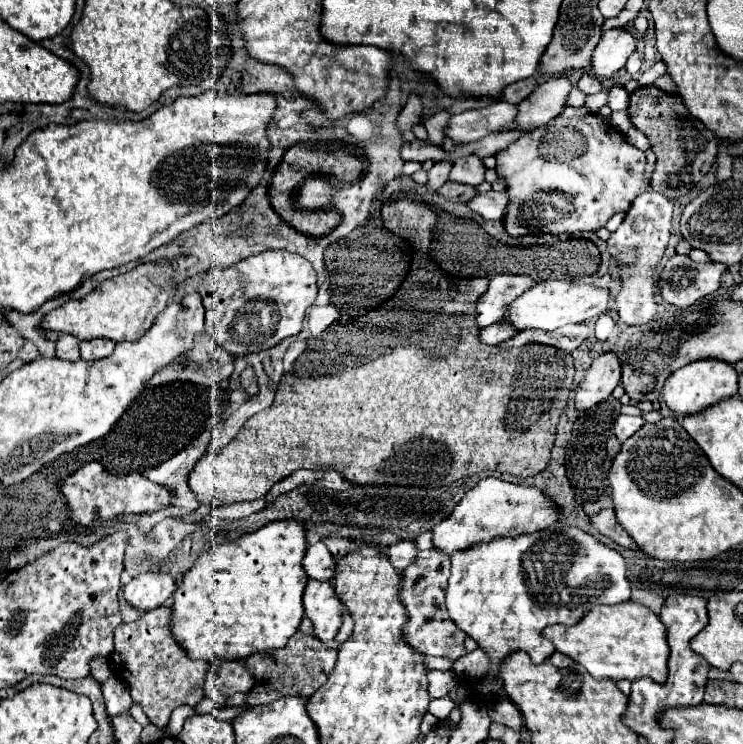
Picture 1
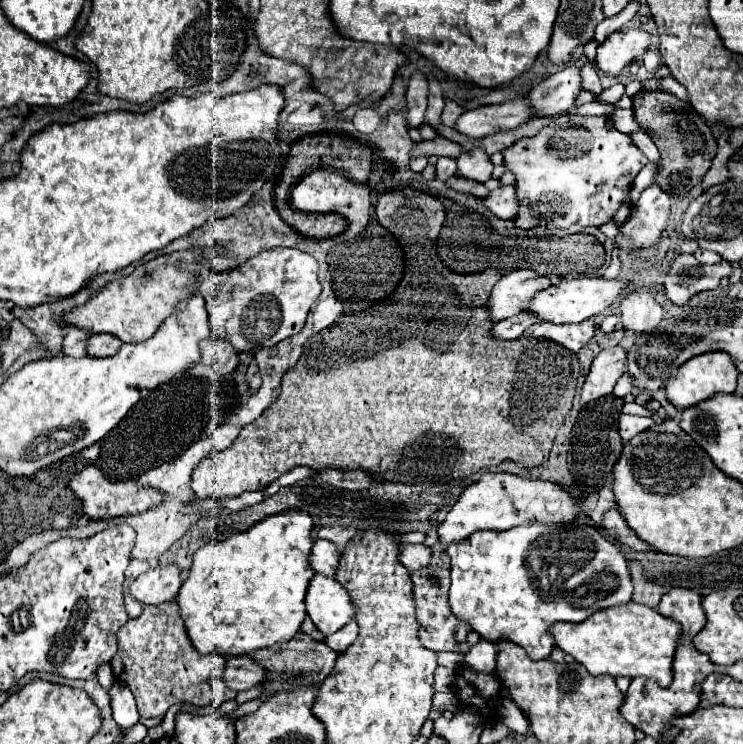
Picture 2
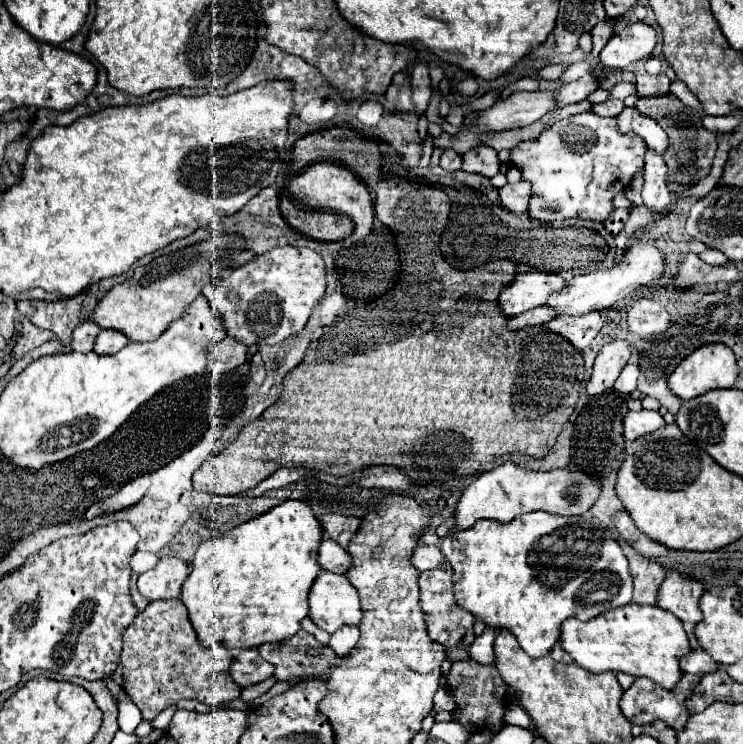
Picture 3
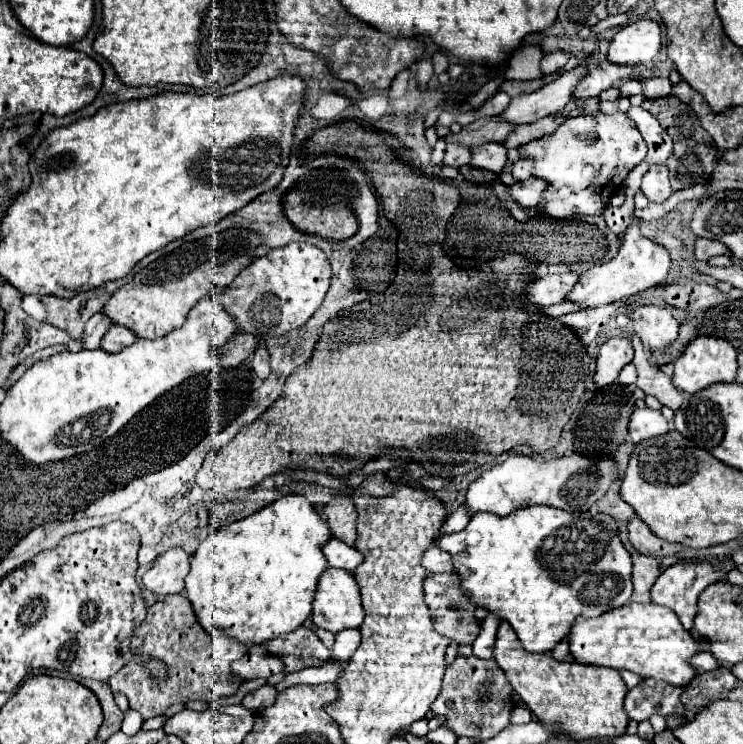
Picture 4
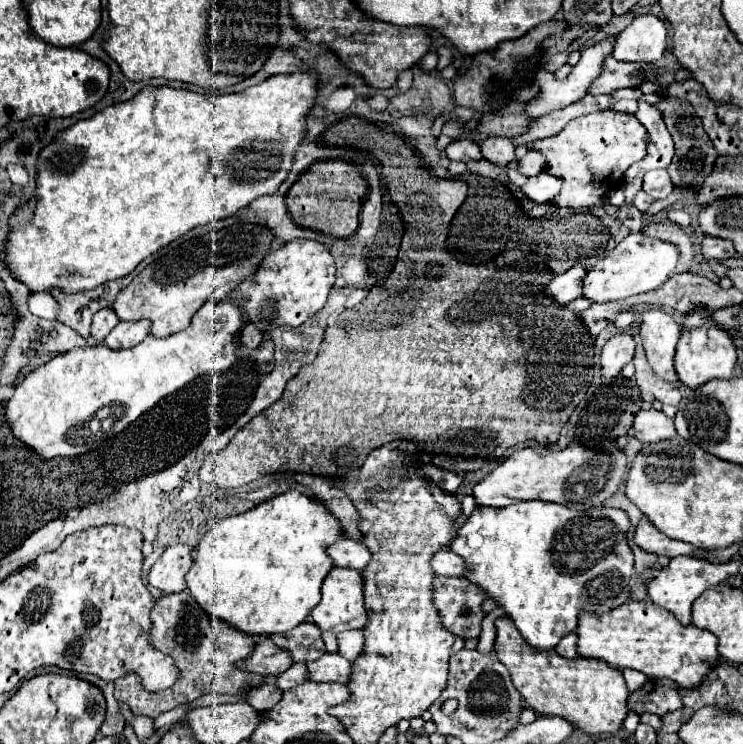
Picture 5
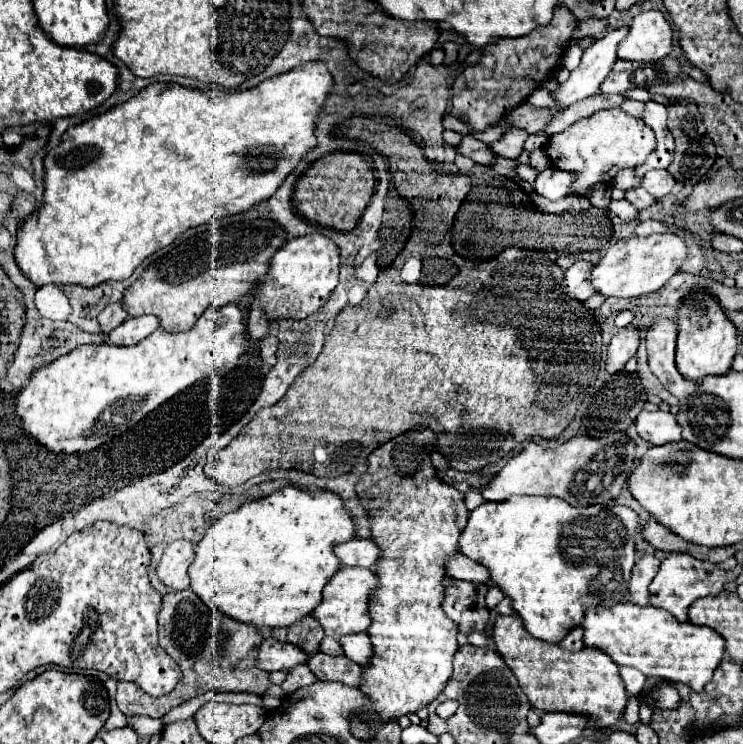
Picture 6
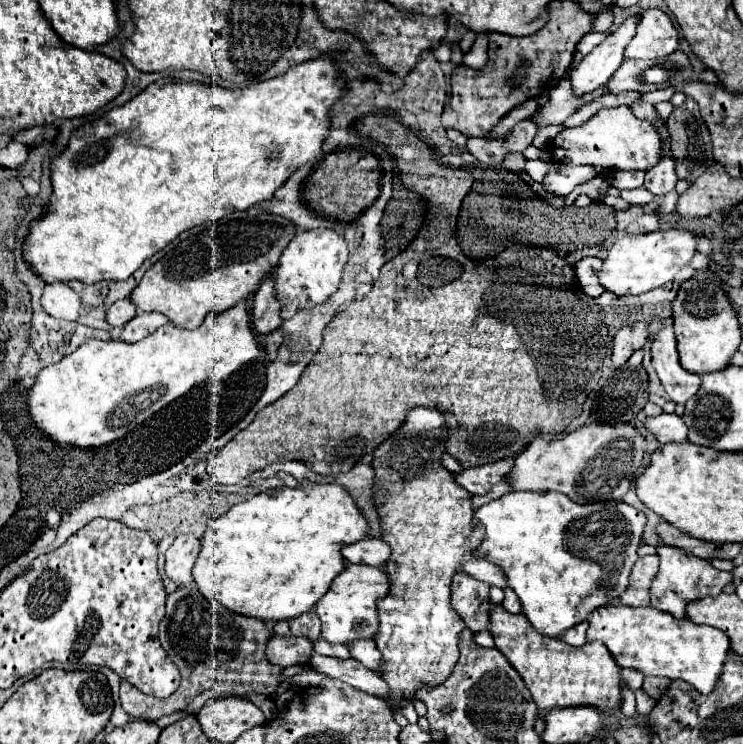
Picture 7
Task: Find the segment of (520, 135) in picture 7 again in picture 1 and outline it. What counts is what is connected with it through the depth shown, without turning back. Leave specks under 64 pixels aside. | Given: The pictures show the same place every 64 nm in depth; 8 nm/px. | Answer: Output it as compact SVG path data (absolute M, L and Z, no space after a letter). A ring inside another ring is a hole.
M464 156L452 164L448 180L456 182L456 184L476 186L476 184L484 182L484 172L486 172L486 168L478 156Z

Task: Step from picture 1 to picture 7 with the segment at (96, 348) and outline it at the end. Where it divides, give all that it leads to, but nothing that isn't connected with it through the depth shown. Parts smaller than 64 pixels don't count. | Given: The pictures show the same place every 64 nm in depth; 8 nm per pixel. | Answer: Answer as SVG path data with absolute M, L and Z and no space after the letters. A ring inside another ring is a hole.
M146 312L146 314L136 314L130 322L126 322L118 334L118 340L122 342L138 342L142 338L146 338L148 334L156 332L160 326L168 324L166 318L162 318L162 314L154 314L154 312Z

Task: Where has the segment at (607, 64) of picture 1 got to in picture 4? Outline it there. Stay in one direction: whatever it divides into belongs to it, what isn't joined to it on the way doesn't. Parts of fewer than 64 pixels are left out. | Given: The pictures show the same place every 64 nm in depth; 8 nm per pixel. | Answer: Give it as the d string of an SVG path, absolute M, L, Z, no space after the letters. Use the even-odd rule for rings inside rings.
M642 18L618 30L610 42L606 58L618 66L650 62L662 46L662 32L654 20Z

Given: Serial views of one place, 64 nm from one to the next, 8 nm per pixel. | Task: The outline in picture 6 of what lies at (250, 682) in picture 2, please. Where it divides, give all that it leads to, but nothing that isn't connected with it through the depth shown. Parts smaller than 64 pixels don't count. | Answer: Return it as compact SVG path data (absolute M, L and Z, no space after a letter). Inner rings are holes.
M266 638L258 648L258 668L264 672L290 670L306 660L308 658L302 654L302 650L294 650L294 646L286 646L274 638Z

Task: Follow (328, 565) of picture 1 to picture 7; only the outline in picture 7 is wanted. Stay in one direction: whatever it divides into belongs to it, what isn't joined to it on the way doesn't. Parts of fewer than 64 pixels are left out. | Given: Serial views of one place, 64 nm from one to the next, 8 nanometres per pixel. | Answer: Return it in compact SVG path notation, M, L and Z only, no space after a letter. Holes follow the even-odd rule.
M364 538L342 548L342 556L350 564L368 564L382 568L388 558L388 546L378 538Z

